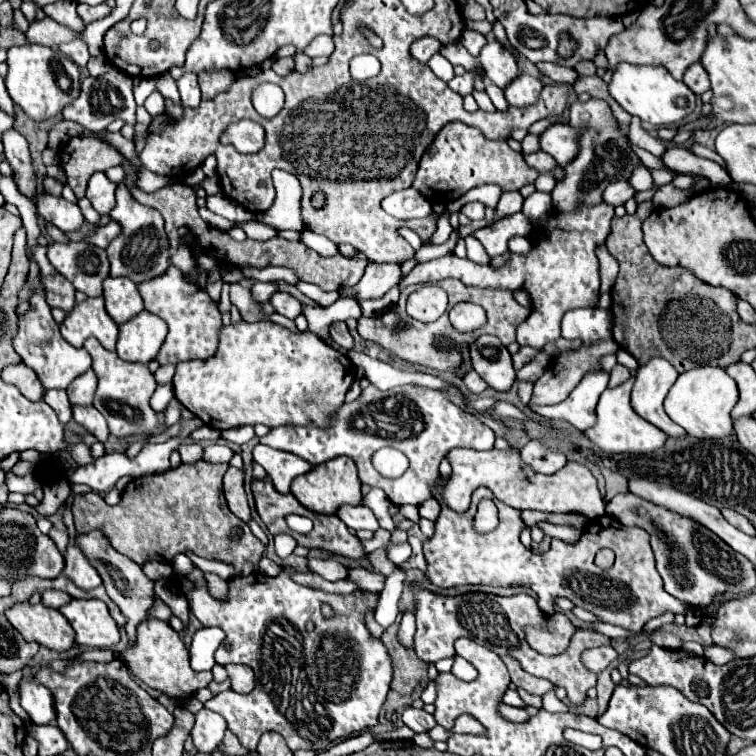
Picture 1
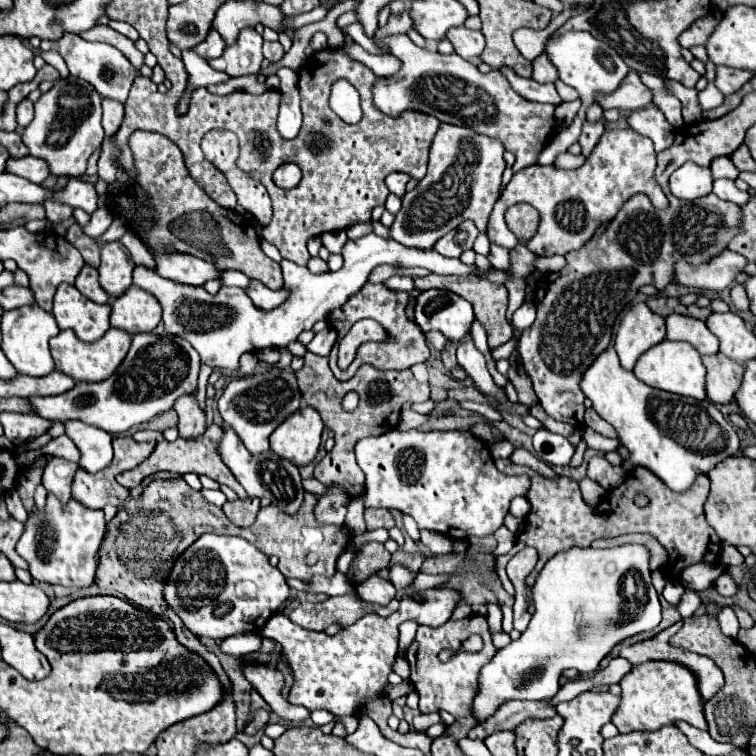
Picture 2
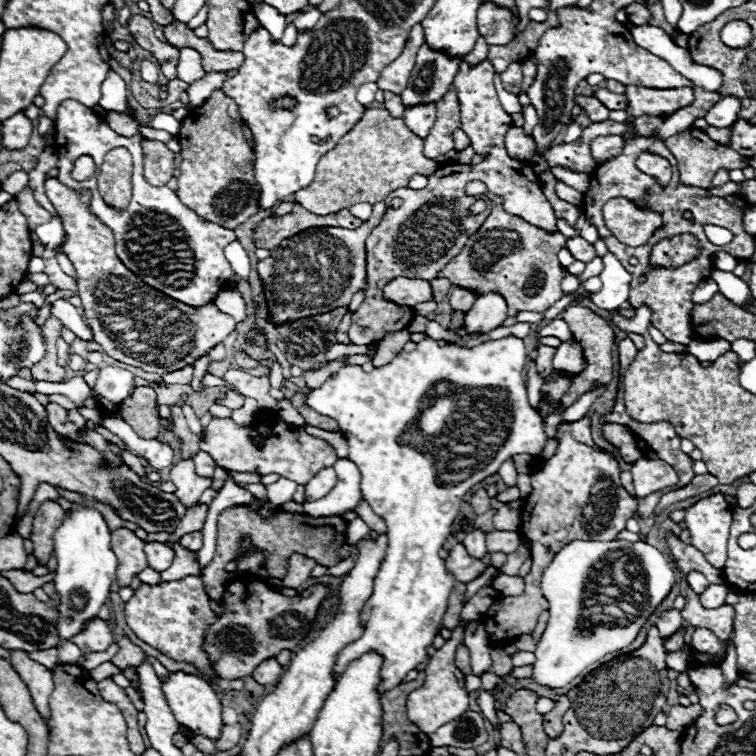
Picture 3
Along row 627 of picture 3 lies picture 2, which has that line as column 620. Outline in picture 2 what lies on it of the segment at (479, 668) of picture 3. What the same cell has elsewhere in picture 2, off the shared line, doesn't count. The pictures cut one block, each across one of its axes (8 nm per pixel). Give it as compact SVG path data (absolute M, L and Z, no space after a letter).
M594 456L590 458L590 464L588 464L588 476L590 480L598 482L602 488L612 490L624 482L626 472L620 466L612 466L604 456Z

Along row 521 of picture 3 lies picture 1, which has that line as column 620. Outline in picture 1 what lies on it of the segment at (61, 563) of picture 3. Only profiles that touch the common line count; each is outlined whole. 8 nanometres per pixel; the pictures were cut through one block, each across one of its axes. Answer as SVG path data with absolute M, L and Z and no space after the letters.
M626 62L618 64L610 82L610 94L628 114L638 116L654 126L676 124L696 108L696 94L682 80L672 78L664 66L634 66Z

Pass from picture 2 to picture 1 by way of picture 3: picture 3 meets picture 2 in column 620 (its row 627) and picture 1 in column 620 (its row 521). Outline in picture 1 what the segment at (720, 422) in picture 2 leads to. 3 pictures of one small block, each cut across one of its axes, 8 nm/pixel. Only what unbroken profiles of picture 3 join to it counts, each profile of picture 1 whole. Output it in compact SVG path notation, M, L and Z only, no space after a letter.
M630 378L616 388L608 388L598 400L598 422L596 422L596 426L588 428L584 432L584 436L590 442L594 442L602 452L608 452L608 454L626 454L626 452L628 454L648 454L648 452L662 448L668 438L662 430L658 430L656 426L652 426L650 422L646 422L644 418L640 418L634 412L634 408L630 406L632 386L634 386L634 380Z

